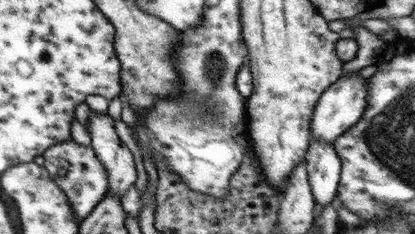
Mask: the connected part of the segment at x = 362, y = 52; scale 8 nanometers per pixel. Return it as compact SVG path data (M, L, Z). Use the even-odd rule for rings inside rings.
M362 26L353 29L353 31L358 43L357 57L351 61L344 62L342 76L356 73L356 71L360 71L367 65L374 65L388 45L379 35Z

